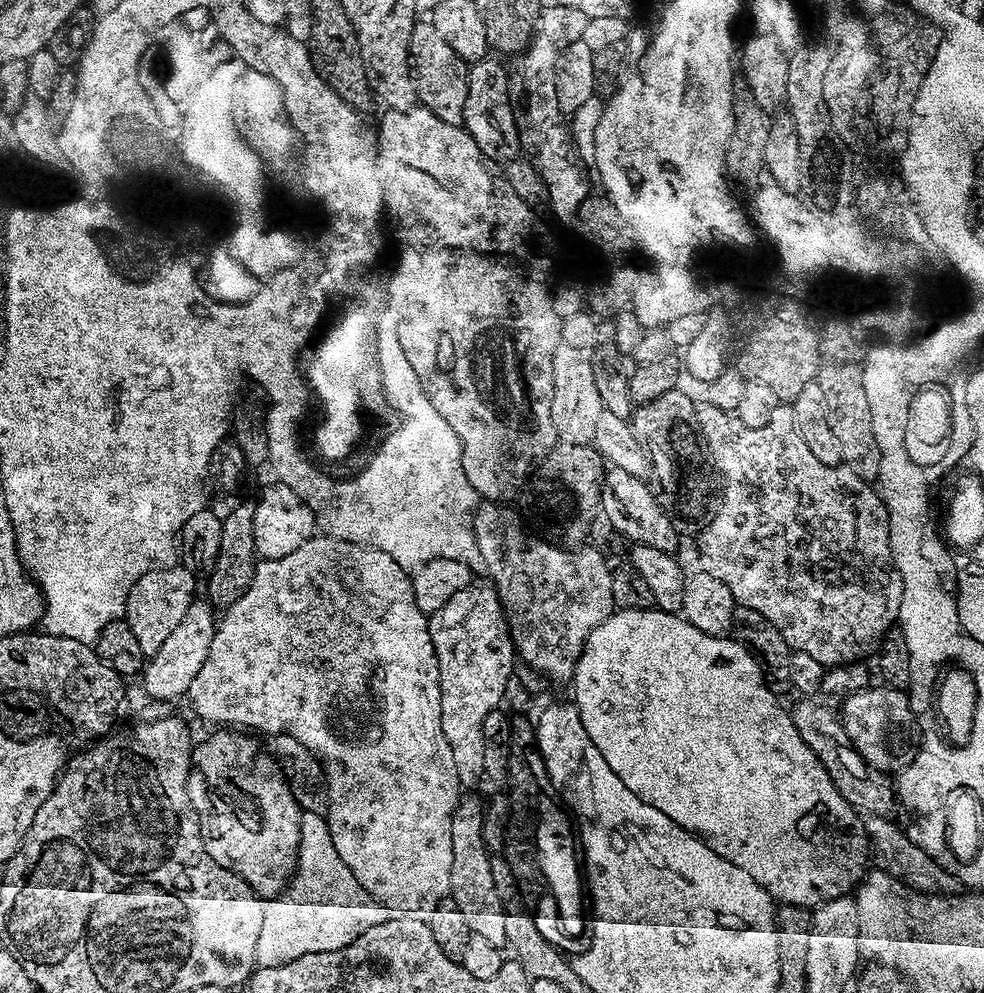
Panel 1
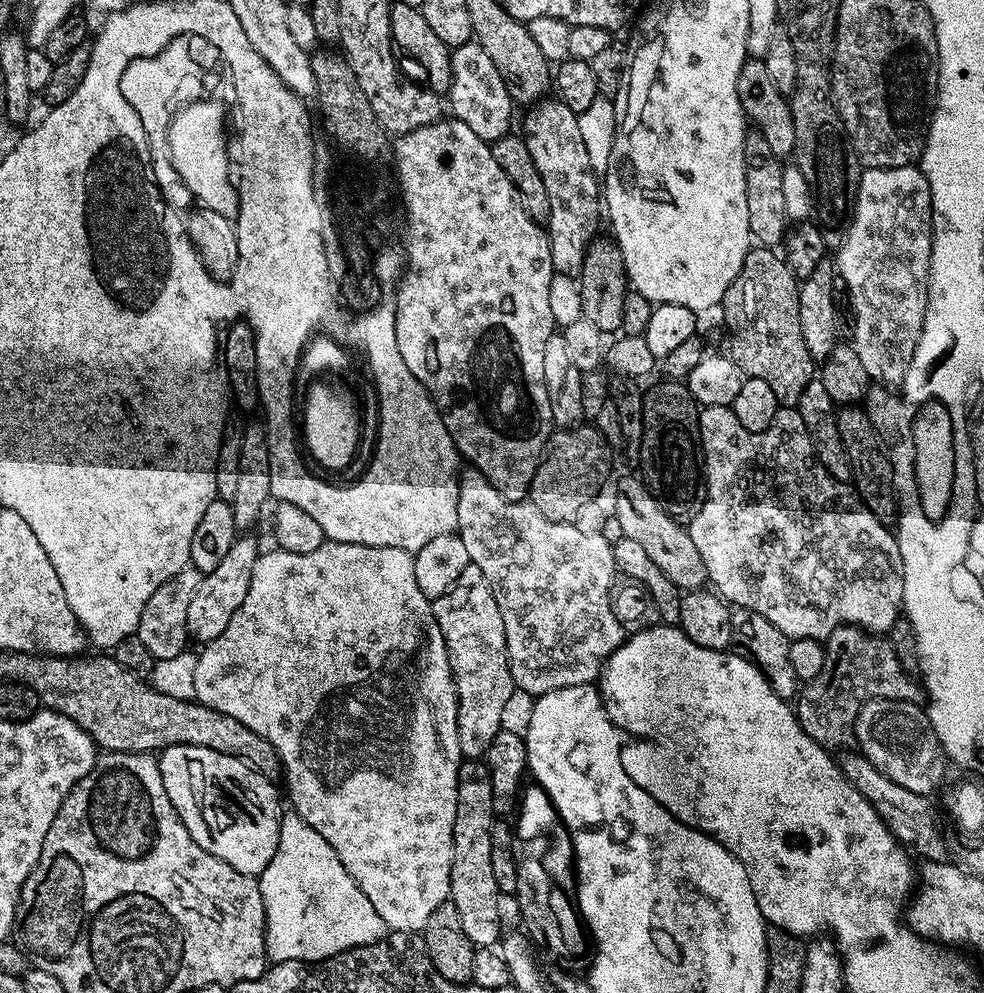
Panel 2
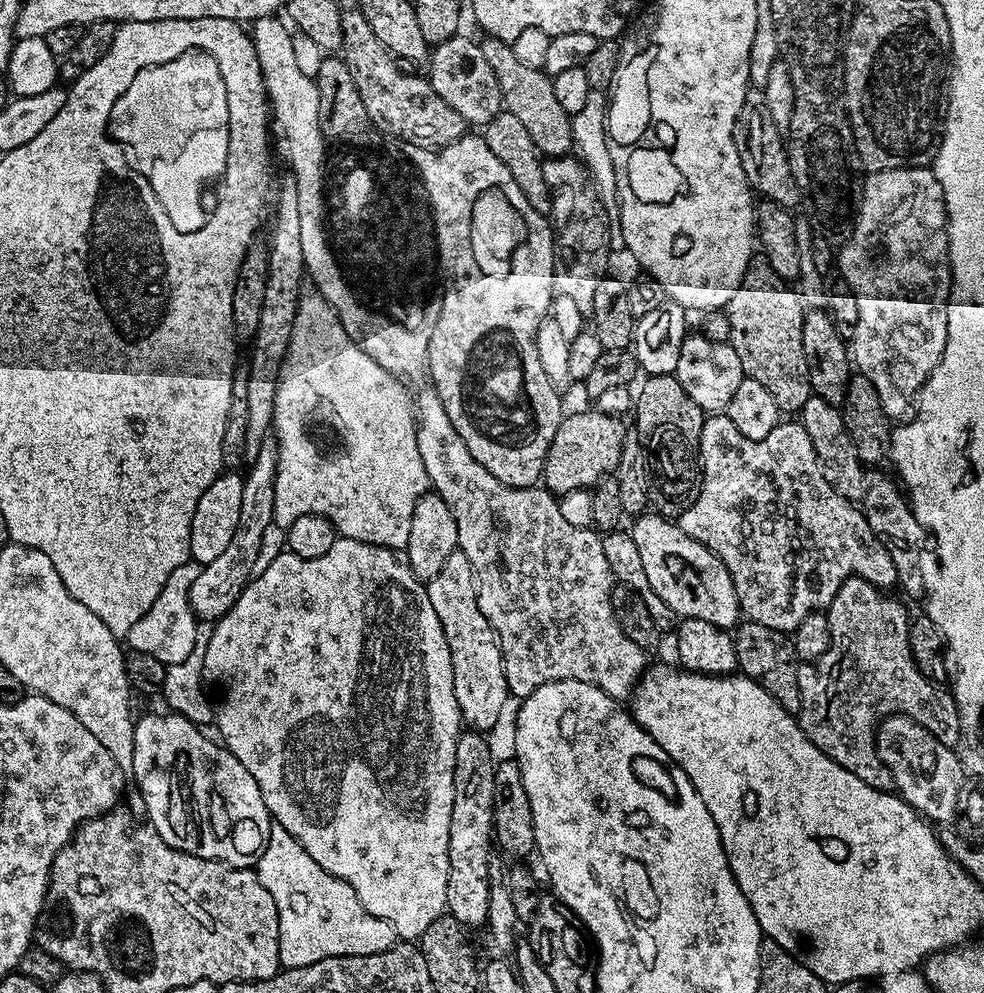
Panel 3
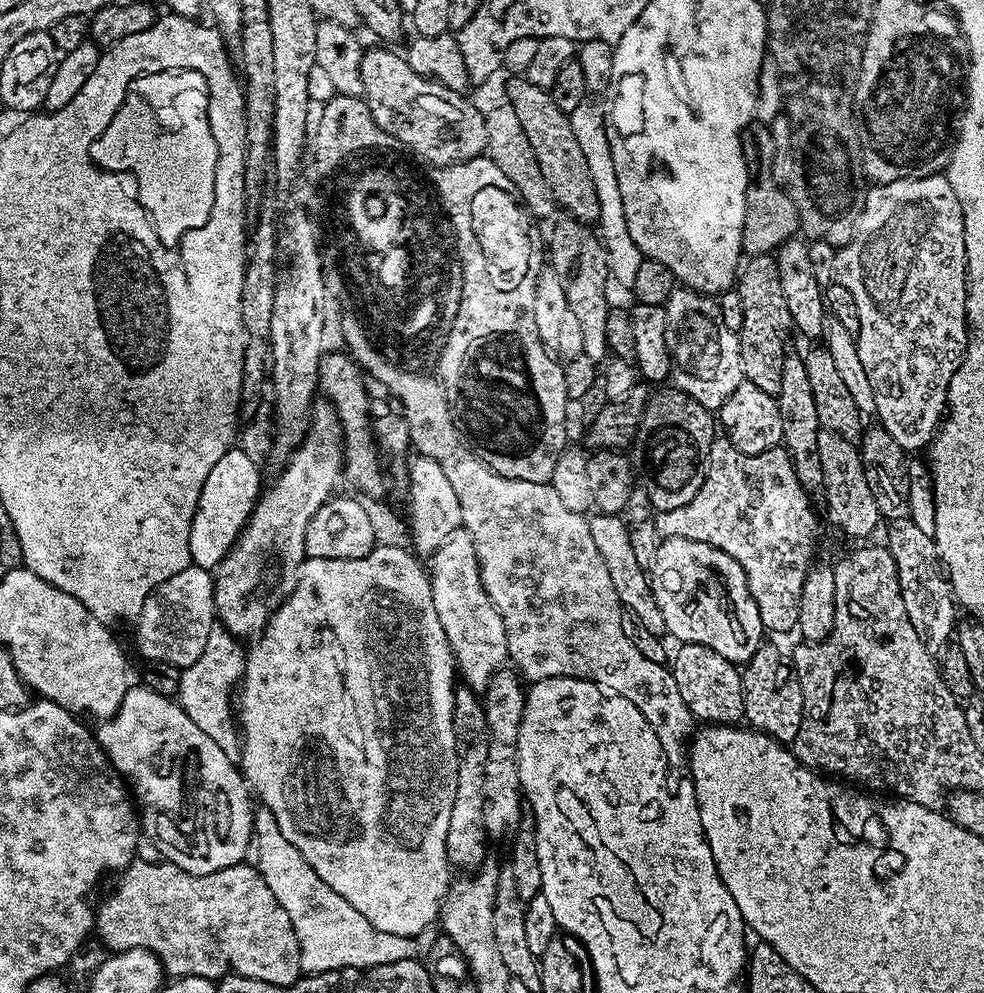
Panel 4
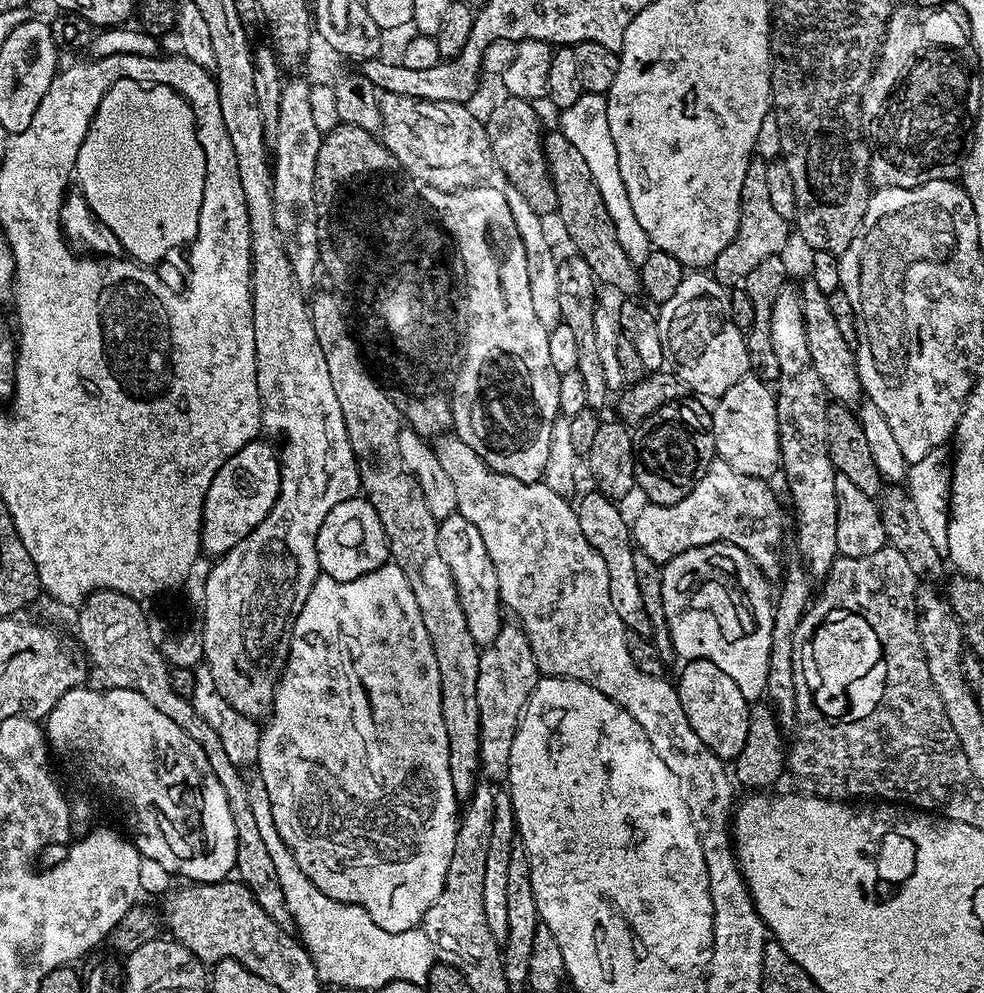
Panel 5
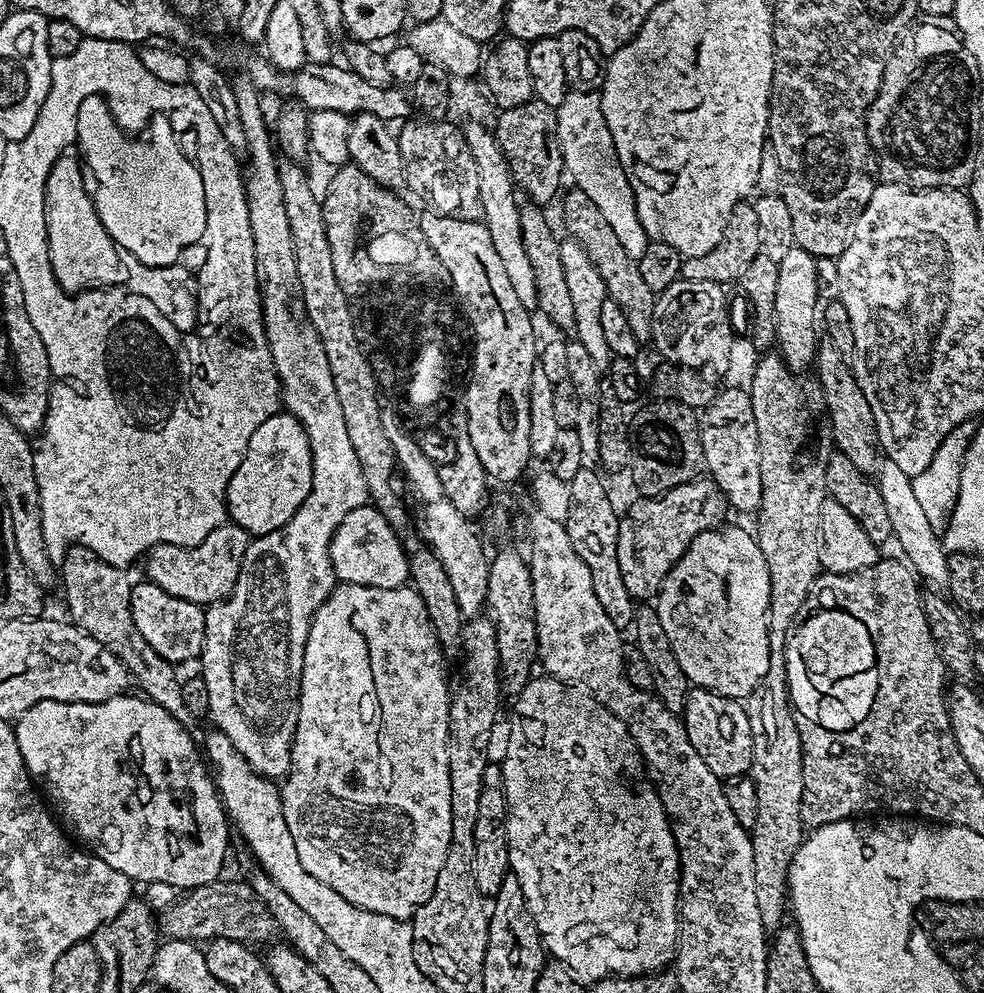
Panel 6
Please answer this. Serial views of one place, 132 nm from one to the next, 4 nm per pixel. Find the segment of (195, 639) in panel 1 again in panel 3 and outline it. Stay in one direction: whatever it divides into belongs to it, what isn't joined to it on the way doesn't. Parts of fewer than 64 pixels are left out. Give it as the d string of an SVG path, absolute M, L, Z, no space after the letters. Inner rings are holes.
M264 443L251 464L252 470L244 476L242 486L242 511L238 514L238 530L234 530L234 538L230 538L221 556L214 558L214 562L201 567L198 578L194 578L194 586L190 586L192 612L204 622L222 619L234 606L234 602L238 602L242 590L248 585L261 563L260 551L264 548L264 535L268 532L268 524L270 528L273 523L274 486L276 485L275 443Z

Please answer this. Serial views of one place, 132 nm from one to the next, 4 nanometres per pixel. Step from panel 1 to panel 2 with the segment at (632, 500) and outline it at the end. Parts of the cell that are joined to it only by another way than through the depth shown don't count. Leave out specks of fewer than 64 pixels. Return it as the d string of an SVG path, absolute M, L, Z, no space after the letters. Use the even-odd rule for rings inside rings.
M624 476L617 482L614 515L622 524L624 536L626 538L634 538L634 542L639 542L646 549L646 554L650 554L650 558L654 561L654 566L658 566L662 570L662 574L666 574L666 578L670 578L670 582L674 582L676 588L696 590L705 583L706 577L702 566L702 558L698 558L698 550L694 547L694 542L690 538L687 527L681 521L670 518L665 514L662 506L648 491L648 485L644 483L643 479L636 477L635 480L632 476Z

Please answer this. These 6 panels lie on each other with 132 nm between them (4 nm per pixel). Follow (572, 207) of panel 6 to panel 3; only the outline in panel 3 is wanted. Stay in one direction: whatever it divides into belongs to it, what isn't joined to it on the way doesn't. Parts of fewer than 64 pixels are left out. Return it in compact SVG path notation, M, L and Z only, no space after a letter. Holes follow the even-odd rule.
M484 38L479 41L482 54L486 54L486 62L490 62L490 70L494 70L494 78L498 78L500 93L504 99L504 108L520 119L526 126L530 138L534 138L536 148L545 157L567 156L573 151L572 117L558 106L558 98L554 95L552 77L539 68L531 68L514 54L511 43L507 40Z

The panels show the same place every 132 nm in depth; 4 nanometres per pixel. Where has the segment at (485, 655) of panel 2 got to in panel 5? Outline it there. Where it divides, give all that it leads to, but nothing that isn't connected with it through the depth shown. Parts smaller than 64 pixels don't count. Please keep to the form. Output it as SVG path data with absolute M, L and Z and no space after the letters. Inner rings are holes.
M459 514L439 521L438 550L442 550L442 558L446 558L450 574L454 574L454 586L458 590L474 642L481 646L494 642L502 623L498 574L494 570L494 562L490 562L490 554L486 554L486 542L482 542L478 526L474 526L474 522L466 522L466 518Z

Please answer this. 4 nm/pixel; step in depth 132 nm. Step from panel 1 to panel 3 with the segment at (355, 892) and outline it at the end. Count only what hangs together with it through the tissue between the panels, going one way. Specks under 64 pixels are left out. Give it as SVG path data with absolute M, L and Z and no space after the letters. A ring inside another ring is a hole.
M273 823L268 845L254 871L278 906L280 962L284 968L301 968L331 956L369 956L397 943L396 931L382 918L371 916L349 884L318 866L281 824Z

